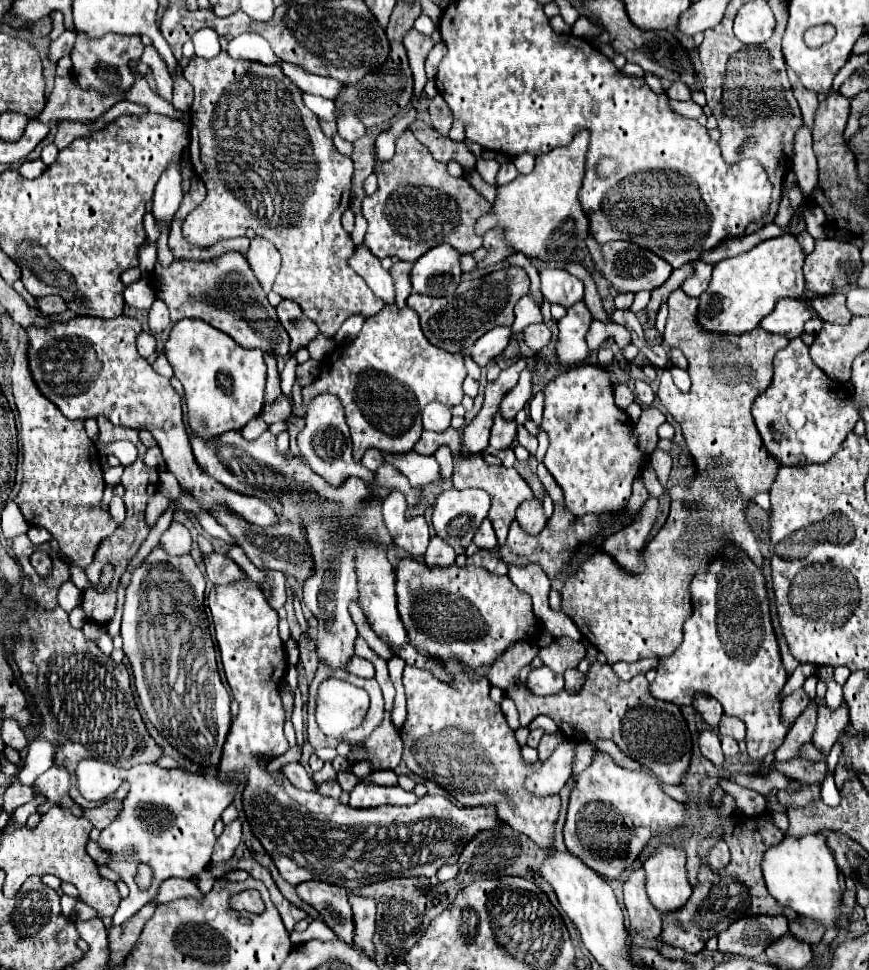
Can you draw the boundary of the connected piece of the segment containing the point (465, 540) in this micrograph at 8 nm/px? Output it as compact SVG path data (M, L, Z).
M457 488L445 490L437 496L437 502L433 506L433 528L439 538L443 538L449 546L453 546L457 554L463 554L469 542L473 540L475 530L485 520L489 506L491 498L489 494L485 494L485 490L457 490Z

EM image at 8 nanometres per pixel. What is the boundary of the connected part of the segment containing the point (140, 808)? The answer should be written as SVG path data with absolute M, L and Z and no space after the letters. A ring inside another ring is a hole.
M137 764L129 770L129 784L131 790L123 800L121 812L105 830L101 830L97 840L97 844L111 854L107 866L129 886L129 896L121 900L113 916L113 926L123 924L145 904L155 900L161 882L167 878L175 876L189 880L209 868L217 842L213 826L221 820L223 810L233 802L237 780L223 782L215 776L163 770L157 764ZM143 862L155 872L153 886L147 892L141 892L133 880L137 874L137 864Z

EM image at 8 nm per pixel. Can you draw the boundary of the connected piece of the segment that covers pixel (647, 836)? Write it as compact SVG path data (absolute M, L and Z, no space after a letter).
M599 750L593 762L575 776L563 836L567 850L591 866L591 870L597 870L597 874L609 880L619 880L635 864L653 836L669 834L687 818L689 806L667 796L655 776L627 770L607 752Z

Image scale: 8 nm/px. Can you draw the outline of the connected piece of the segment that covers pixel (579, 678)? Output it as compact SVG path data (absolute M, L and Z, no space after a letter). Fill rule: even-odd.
M567 668L565 670L565 686L567 686L567 690L575 692L581 684L583 684L583 674L577 668Z

